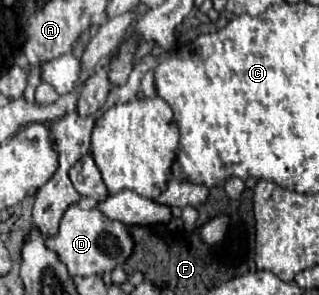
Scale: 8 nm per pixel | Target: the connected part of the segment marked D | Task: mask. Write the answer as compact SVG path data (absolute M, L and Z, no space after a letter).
M72 204L60 220L58 234L46 238L46 248L58 254L60 262L66 264L70 276L102 276L104 272L112 272L116 264L126 262L126 258L132 254L134 242L122 222L104 218L104 214L100 214L96 208L84 210L78 204Z

